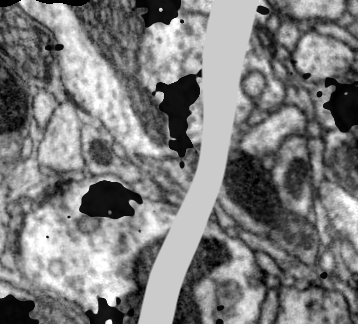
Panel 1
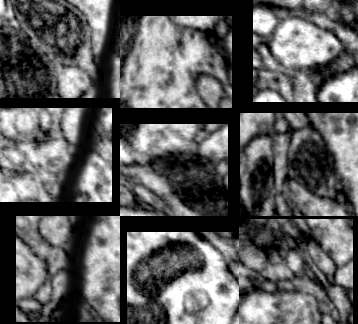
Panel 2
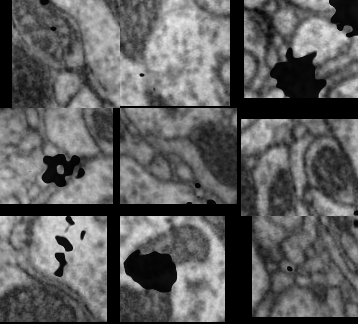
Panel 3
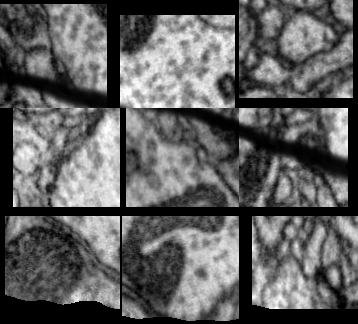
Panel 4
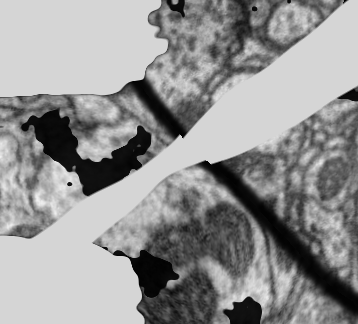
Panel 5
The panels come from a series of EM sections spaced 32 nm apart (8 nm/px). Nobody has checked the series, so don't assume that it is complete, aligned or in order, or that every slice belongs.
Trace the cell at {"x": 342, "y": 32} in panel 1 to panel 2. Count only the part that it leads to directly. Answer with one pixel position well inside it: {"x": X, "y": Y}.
{"x": 353, "y": 43}

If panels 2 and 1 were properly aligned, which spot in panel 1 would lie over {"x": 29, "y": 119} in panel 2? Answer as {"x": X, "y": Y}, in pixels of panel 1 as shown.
{"x": 14, "y": 143}

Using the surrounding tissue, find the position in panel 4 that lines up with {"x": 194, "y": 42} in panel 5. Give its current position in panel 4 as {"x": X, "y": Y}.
{"x": 206, "y": 76}

